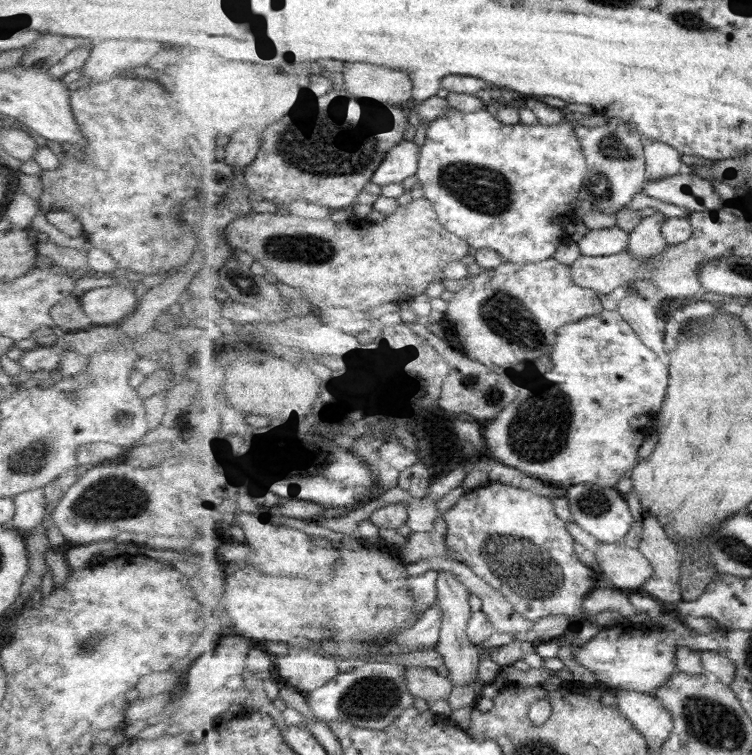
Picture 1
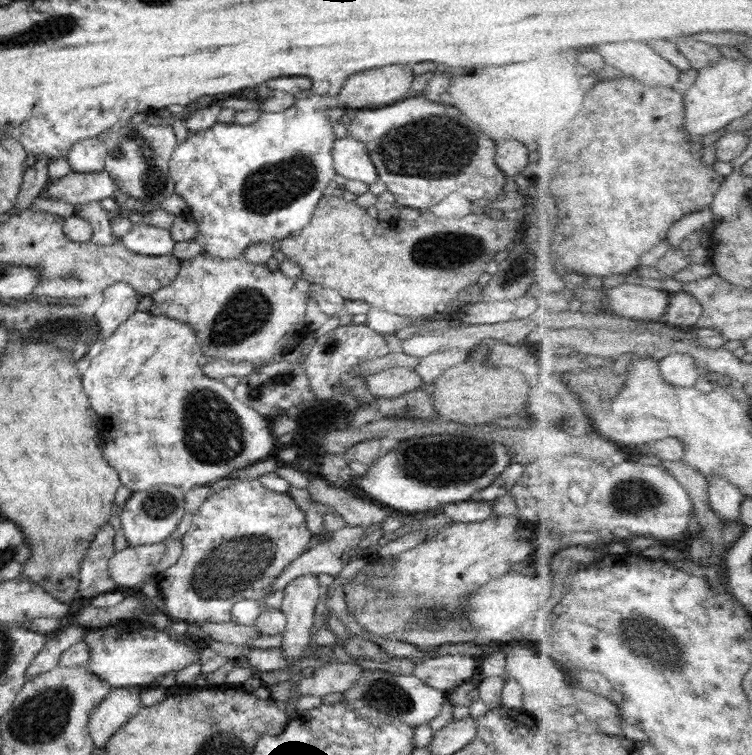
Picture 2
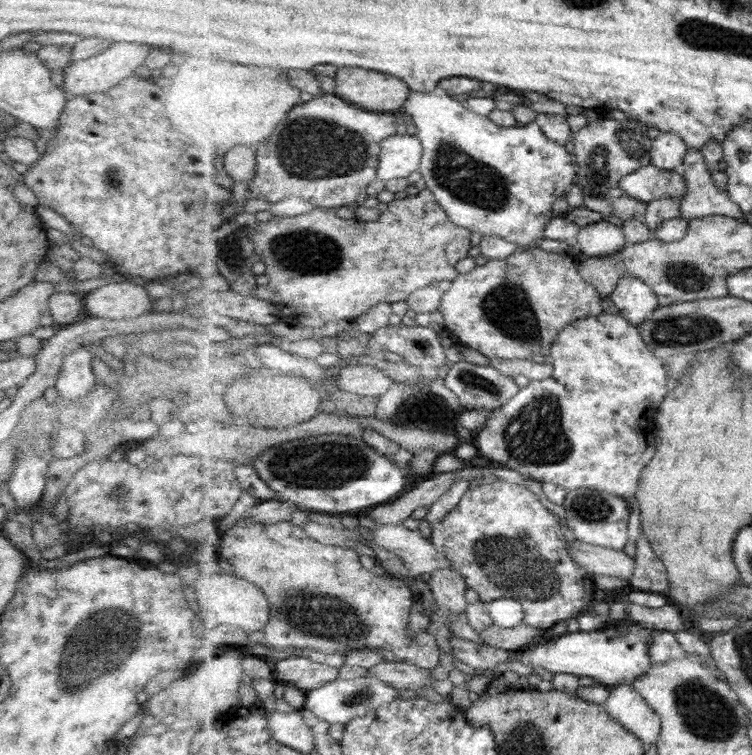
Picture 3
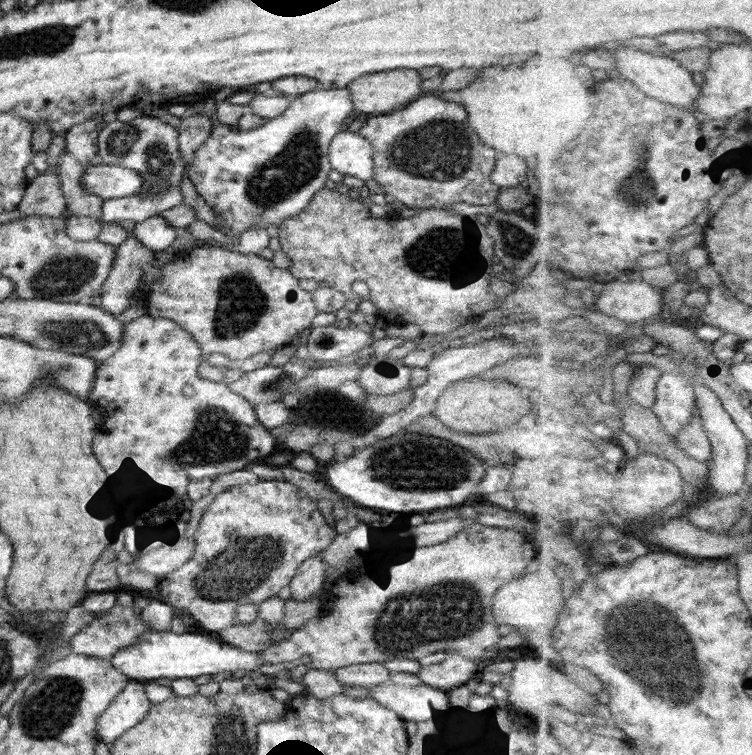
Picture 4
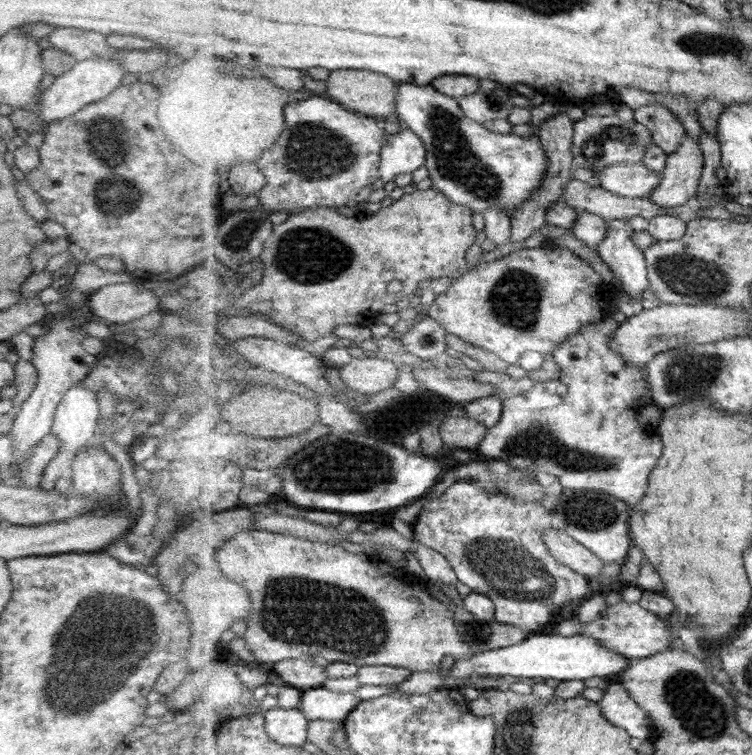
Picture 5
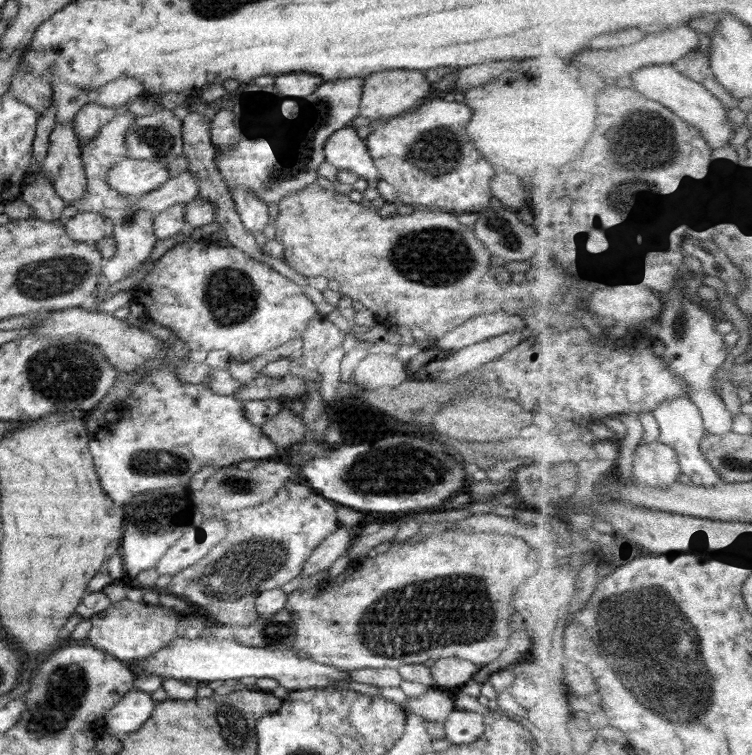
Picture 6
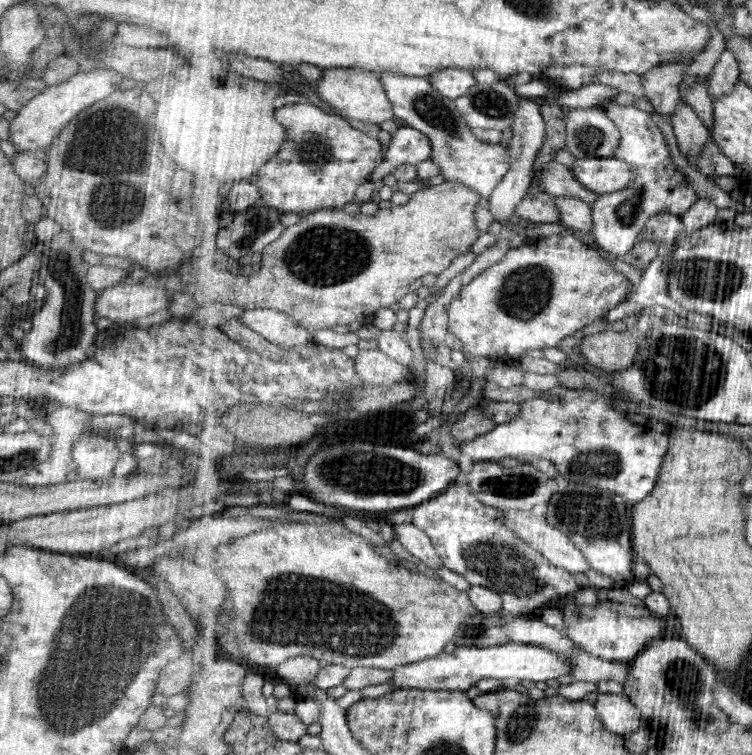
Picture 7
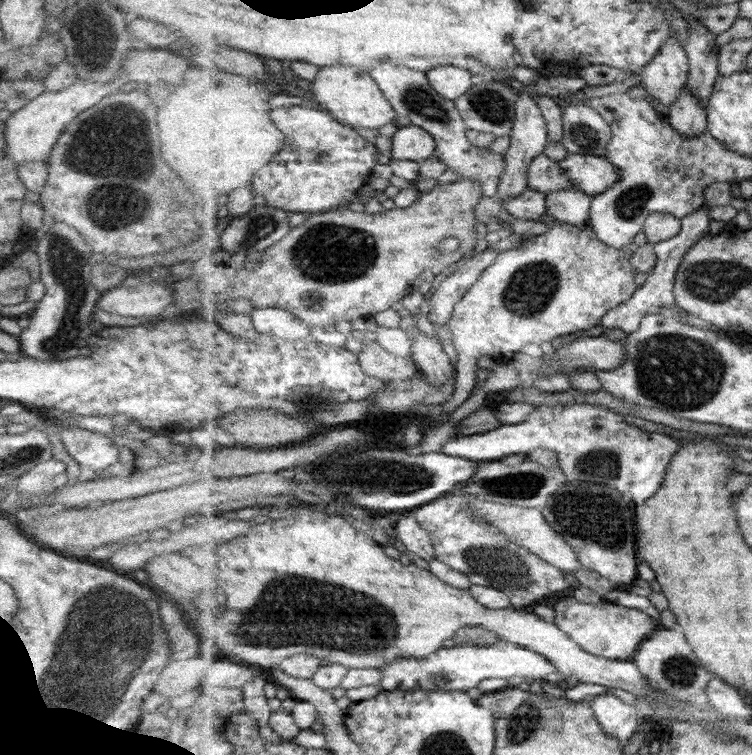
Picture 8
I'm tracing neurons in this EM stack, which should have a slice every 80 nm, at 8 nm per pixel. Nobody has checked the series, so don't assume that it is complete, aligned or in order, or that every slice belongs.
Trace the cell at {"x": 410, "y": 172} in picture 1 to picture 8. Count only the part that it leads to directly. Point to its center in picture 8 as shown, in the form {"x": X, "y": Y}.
{"x": 412, "y": 143}

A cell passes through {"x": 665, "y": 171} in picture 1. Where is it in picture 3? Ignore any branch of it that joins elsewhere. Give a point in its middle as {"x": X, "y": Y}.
{"x": 669, "y": 153}

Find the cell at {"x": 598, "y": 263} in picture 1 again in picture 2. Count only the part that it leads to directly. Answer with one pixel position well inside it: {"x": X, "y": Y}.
{"x": 33, "y": 239}

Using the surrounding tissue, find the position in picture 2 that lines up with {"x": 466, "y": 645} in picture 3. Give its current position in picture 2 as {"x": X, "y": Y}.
{"x": 285, "y": 645}

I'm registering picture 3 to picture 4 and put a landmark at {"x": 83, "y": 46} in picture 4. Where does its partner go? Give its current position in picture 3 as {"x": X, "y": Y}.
{"x": 668, "y": 46}

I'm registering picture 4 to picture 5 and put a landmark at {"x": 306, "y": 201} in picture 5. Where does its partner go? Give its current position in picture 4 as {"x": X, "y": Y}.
{"x": 445, "y": 201}

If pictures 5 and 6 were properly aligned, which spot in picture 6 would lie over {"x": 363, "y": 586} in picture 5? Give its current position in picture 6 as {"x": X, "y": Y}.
{"x": 388, "y": 586}

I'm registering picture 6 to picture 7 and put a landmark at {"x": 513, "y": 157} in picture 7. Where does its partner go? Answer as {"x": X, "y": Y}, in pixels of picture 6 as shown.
{"x": 238, "y": 157}

